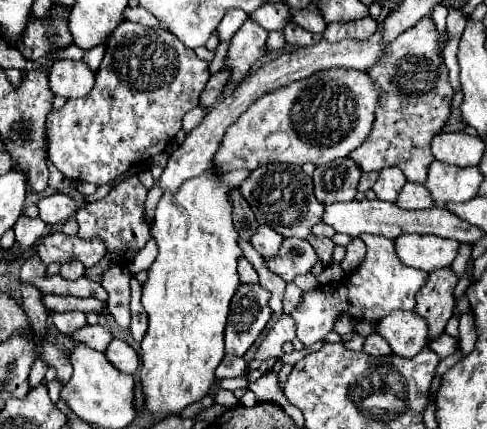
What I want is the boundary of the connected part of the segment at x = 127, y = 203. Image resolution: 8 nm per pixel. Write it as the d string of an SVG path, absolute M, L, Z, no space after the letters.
M131 176L129 180L123 180L121 184L117 184L105 198L97 200L97 202L89 202L83 208L77 210L75 218L79 222L79 238L83 240L91 240L91 238L99 238L105 242L107 246L107 256L105 260L101 260L101 264L95 264L93 268L85 270L85 276L93 282L101 282L103 272L111 266L111 264L121 264L127 266L133 256L147 244L147 240L151 238L151 226L145 220L143 214L143 204L147 198L147 190L143 188L143 184L139 182L137 176Z

